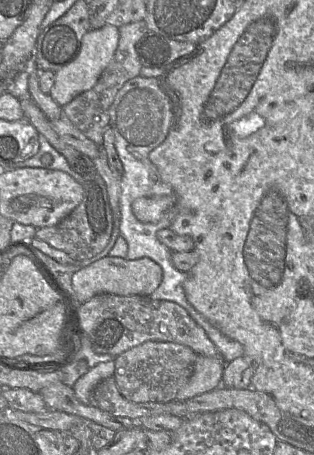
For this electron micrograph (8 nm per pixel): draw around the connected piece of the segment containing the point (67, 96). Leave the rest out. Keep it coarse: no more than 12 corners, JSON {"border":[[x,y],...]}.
{"border":[[119,29],[89,30],[49,95],[61,107],[90,90],[111,62]]}

